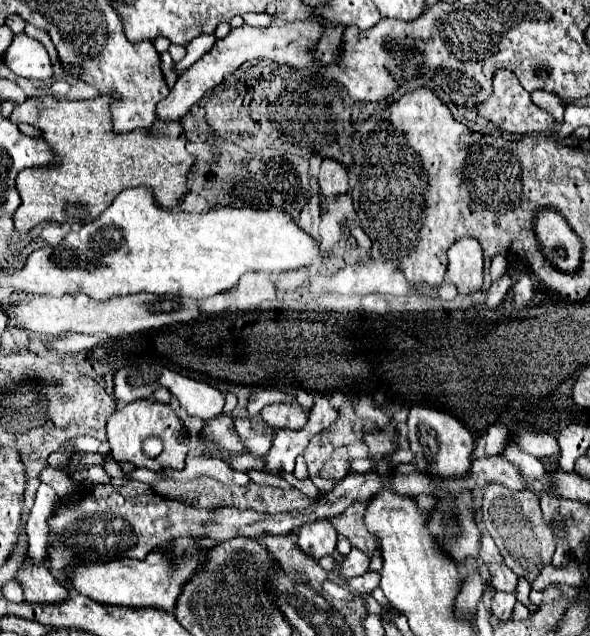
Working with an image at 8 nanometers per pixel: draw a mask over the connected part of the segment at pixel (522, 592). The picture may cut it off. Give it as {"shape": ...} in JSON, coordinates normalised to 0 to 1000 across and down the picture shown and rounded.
{"shape":[[[880,907],[880,914],[875,923],[875,937],[878,947],[885,948],[895,959],[898,959],[898,965],[908,965],[912,962],[912,953],[908,950],[902,950],[897,943],[897,934],[900,931],[900,923],[897,915],[885,907]]]}

